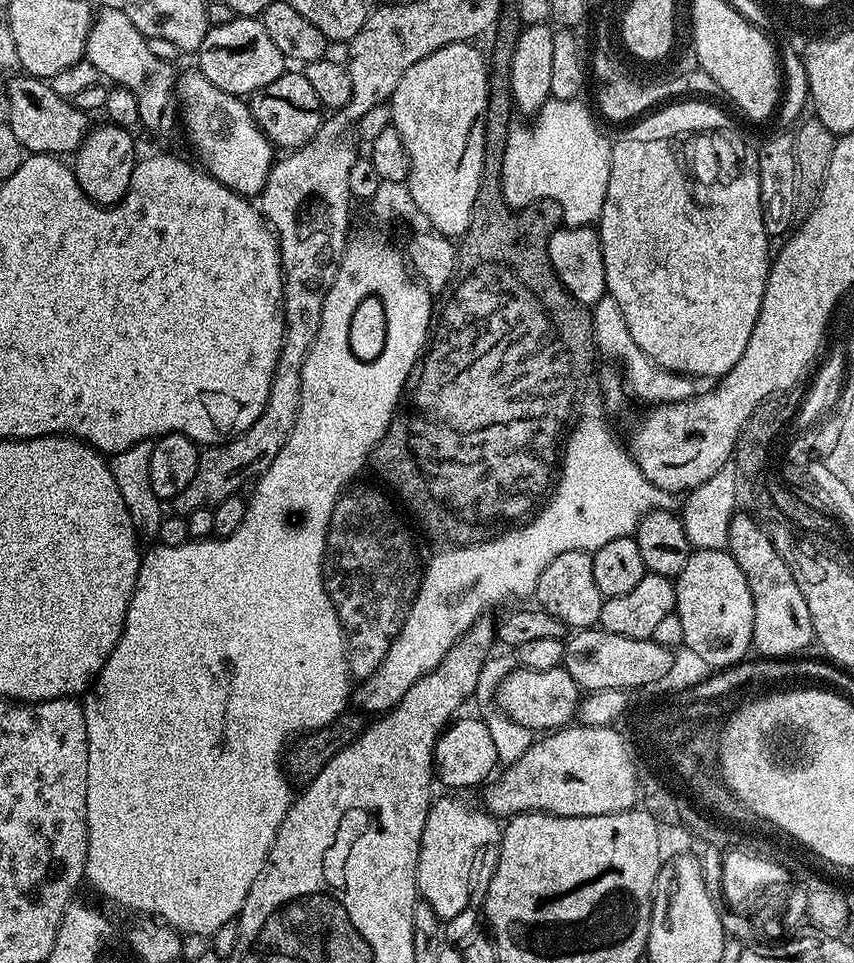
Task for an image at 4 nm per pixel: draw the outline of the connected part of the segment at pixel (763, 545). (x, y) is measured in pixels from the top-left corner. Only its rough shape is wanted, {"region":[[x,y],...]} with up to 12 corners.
{"region":[[742,510],[727,551],[746,574],[752,648],[796,658],[814,637],[775,539]]}

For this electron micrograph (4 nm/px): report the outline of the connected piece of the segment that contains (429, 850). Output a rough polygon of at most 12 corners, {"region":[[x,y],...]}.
{"region":[[433,799],[416,887],[441,921],[483,901],[501,821]]}

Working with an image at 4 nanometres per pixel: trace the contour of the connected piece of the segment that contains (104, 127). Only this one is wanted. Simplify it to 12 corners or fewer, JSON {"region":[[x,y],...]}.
{"region":[[89,127],[74,153],[86,198],[111,206],[138,163],[129,129]]}

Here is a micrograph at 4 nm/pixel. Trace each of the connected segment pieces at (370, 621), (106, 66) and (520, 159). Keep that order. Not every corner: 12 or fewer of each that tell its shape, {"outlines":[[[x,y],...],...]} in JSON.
{"outlines":[[[376,488],[332,511],[326,587],[361,682],[382,666],[422,560]],[[125,12],[93,19],[84,54],[138,98],[143,127],[178,120],[178,72]],[[579,99],[509,127],[500,171],[513,210],[562,206],[595,225],[611,139]]]}

